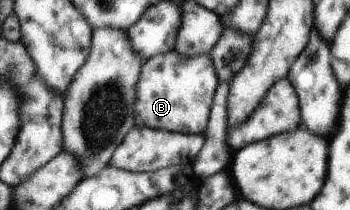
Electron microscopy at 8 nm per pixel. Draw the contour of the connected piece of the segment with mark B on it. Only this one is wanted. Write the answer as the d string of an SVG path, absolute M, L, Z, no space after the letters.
M172 49L166 54L150 58L140 68L140 80L135 88L138 95L138 100L133 104L136 126L173 133L205 134L219 83L216 76L209 53L185 57Z

